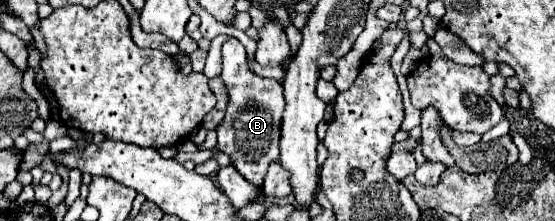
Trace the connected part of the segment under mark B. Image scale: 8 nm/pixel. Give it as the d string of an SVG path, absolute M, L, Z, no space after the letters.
M228 37L226 43L222 45L222 73L220 73L220 77L222 77L226 91L228 91L228 105L226 105L224 119L216 129L218 147L220 147L220 151L224 151L232 159L232 165L244 175L246 181L250 181L254 185L262 185L268 165L272 161L276 161L280 155L278 149L280 149L280 121L282 121L282 113L284 113L284 89L276 79L264 79L264 77L258 77L256 73L250 71L248 61L246 61L246 49L234 37Z

